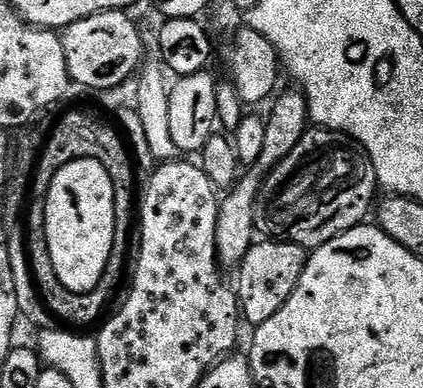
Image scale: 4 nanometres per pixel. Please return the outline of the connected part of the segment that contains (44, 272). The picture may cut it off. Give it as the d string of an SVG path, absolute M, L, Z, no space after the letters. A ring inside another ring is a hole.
M28 193L28 203L30 206L27 207L26 219L24 218L26 256L29 257L30 273L38 295L53 318L70 327L86 327L82 325L92 324L105 311L106 304L109 303L110 296L113 295L114 288L122 277L122 268L128 262L128 255L123 253L122 249L112 247L108 267L98 286L87 293L67 293L52 267L52 255L46 242L46 197L38 197L38 193Z

